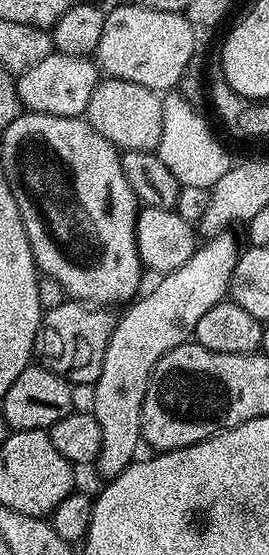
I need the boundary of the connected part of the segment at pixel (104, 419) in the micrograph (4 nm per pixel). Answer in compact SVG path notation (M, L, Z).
M229 231L217 233L198 244L195 255L191 255L183 267L164 274L158 280L161 282L146 297L138 296L124 310L126 313L116 318L103 355L101 374L91 389L91 412L103 431L103 447L95 462L95 469L102 473L102 478L118 477L138 456L137 445L142 444L143 399L159 359L175 347L186 344L192 338L199 319L203 319L211 307L229 297L231 275L239 256L237 241L231 234Z

